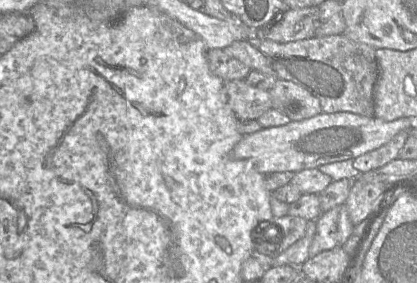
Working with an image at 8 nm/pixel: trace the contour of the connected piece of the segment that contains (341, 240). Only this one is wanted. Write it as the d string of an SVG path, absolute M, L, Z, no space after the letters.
M346 203L322 212L316 222L316 232L310 246L309 257L335 247L343 247L354 229Z

